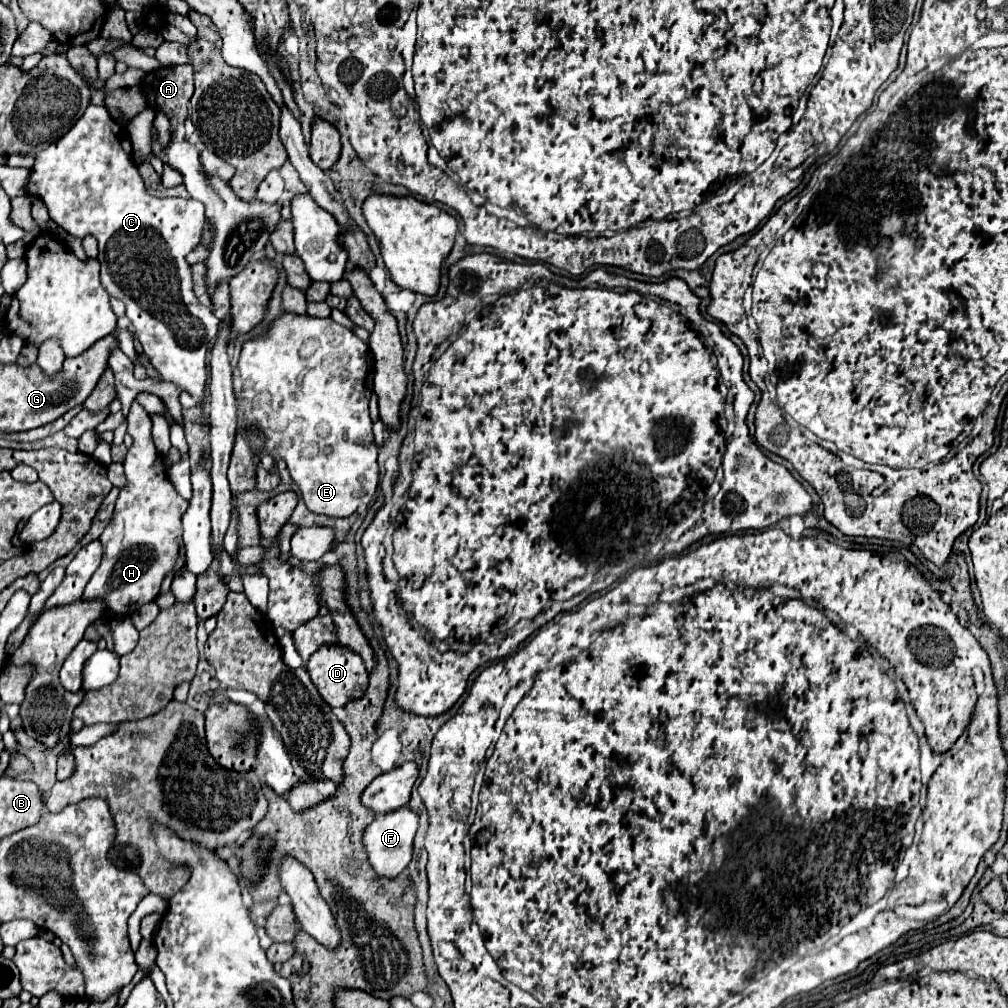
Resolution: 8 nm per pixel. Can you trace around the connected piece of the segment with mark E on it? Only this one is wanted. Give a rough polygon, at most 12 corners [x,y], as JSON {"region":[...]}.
{"region":[[284,310],[244,342],[242,394],[308,510],[372,500],[374,360]]}

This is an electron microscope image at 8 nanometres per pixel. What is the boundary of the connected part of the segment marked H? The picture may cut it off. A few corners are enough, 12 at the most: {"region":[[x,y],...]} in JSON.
{"region":[[138,402],[102,564],[82,596],[120,616],[182,566],[180,514]]}

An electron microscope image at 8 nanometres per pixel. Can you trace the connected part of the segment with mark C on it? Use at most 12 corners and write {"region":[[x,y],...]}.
{"region":[[88,106],[28,194],[92,234],[162,380],[206,408],[220,320],[186,254],[198,200],[150,196],[126,130]]}

